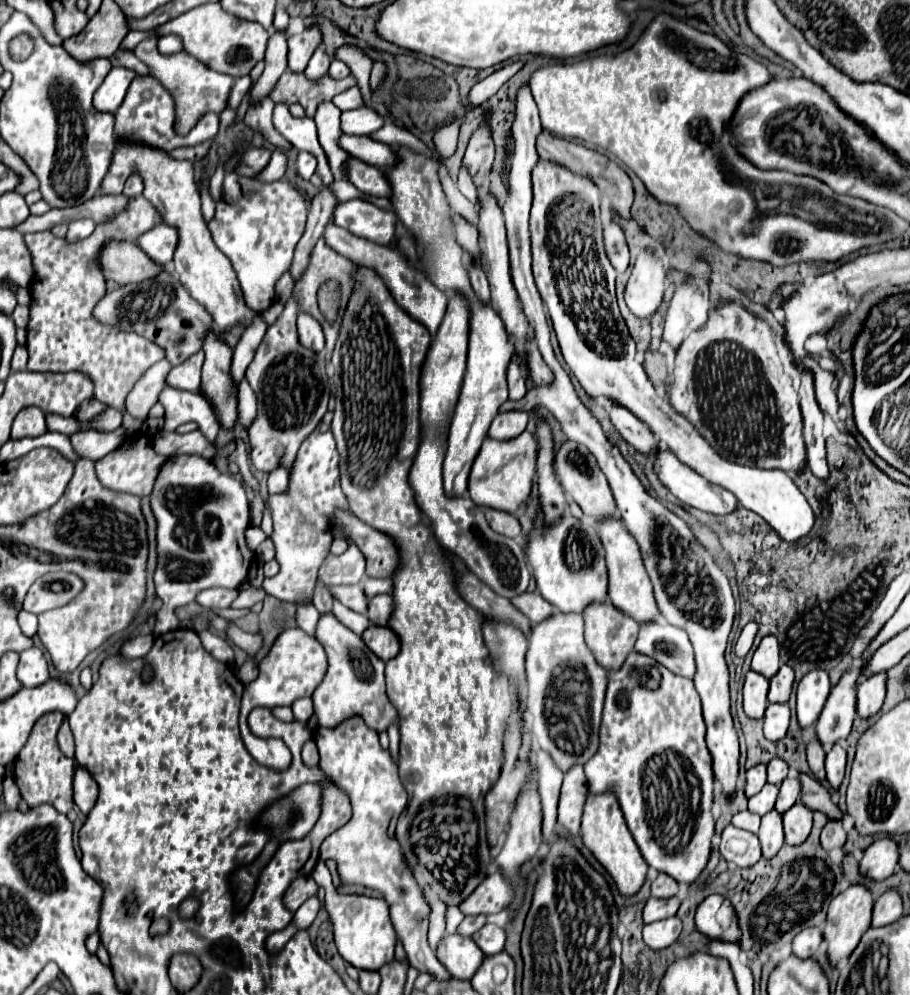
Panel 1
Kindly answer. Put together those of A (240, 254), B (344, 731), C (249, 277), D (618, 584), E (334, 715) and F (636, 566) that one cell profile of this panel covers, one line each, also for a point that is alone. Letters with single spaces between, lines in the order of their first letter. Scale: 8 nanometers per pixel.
A C
B
D F
E

